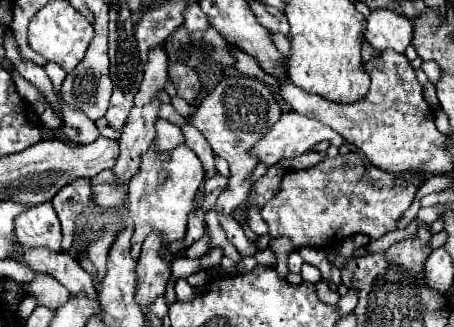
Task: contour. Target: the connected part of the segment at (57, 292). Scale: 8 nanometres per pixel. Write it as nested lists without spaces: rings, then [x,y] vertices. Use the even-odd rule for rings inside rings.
[[[40,274],[34,280],[30,280],[28,296],[32,296],[38,306],[50,306],[56,310],[68,300],[70,292],[62,284],[58,284],[52,276]]]

